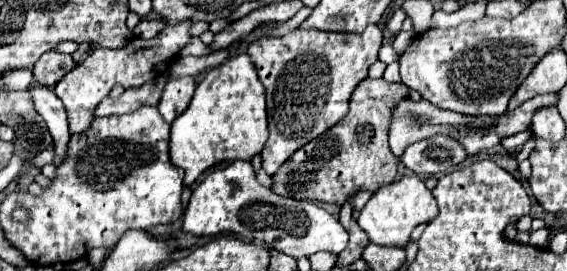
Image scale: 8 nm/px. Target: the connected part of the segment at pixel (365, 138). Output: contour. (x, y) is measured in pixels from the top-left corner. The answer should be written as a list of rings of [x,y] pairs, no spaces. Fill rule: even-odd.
[[[364,79],[350,97],[348,115],[336,127],[332,127],[332,131],[312,139],[288,161],[284,161],[278,173],[272,175],[272,189],[282,197],[344,205],[354,191],[374,193],[392,183],[396,177],[398,159],[388,147],[390,105],[396,105],[396,99],[404,97],[408,97],[408,87],[404,83]]]

